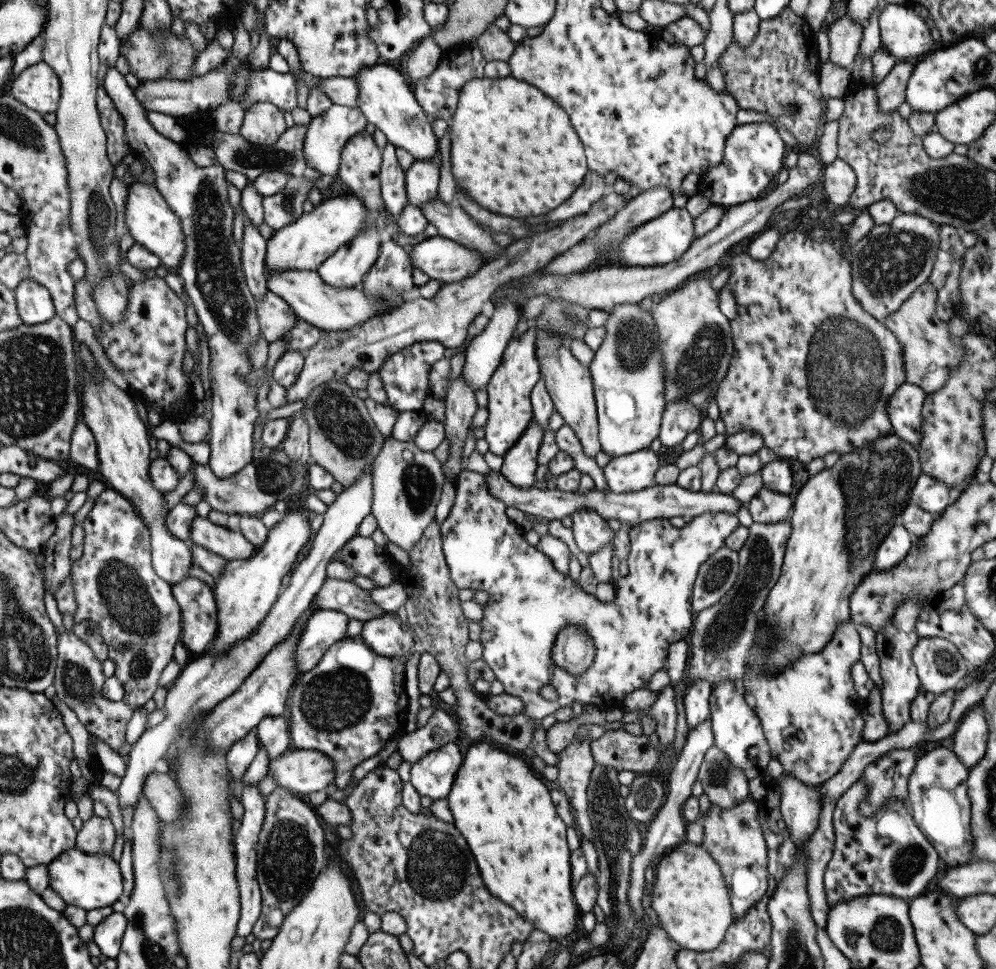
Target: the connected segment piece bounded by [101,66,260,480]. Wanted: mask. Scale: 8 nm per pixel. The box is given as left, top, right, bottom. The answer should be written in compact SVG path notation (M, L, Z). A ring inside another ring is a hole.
M113 68L105 72L102 88L113 101L115 108L123 115L126 148L136 150L143 161L148 164L154 174L154 186L168 207L177 215L183 235L184 251L178 266L177 274L193 308L197 320L201 323L202 332L207 338L209 350L208 372L210 372L211 420L209 422L209 461L207 466L211 474L219 480L227 480L235 471L241 470L252 460L253 428L259 410L255 402L255 387L258 382L245 382L245 374L252 370L245 349L248 344L260 337L259 323L256 315L256 302L247 288L240 263L240 248L231 237L234 214L228 199L224 183L224 169L219 163L207 167L197 166L187 154L186 146L173 142L159 134L145 118L144 108L134 99L133 89L127 86L124 76Z

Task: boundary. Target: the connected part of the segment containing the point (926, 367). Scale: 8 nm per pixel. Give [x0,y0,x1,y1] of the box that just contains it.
[883,281,964,395]

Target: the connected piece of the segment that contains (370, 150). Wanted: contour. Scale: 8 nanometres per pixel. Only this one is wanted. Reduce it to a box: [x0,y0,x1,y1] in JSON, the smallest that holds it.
[335,130,385,216]

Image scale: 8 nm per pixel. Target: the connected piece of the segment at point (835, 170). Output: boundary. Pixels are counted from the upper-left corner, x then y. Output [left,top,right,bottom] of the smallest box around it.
[823,157,856,206]

